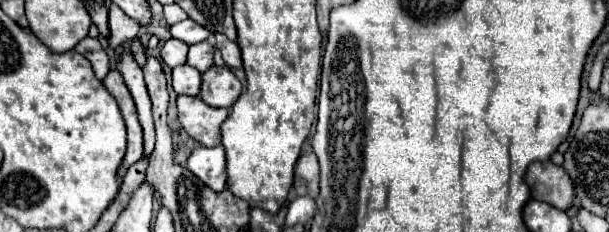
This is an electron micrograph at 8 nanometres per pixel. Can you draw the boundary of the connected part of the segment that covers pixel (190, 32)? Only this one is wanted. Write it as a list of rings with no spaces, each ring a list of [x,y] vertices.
[[[187,18],[187,20],[177,22],[177,24],[171,26],[171,36],[177,38],[177,40],[183,40],[185,44],[197,44],[197,42],[207,40],[211,36],[211,32]]]

